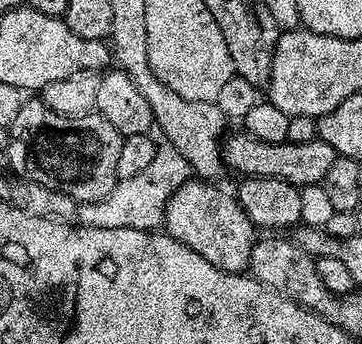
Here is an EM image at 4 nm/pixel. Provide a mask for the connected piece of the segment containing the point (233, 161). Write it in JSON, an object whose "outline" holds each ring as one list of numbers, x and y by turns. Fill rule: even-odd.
{"outline":[[245,132,232,134,225,139,222,156,227,167,231,171,235,170,238,176,288,180,288,184,299,188,316,186,324,180,328,168,332,168,332,160,339,158,332,148,332,144,324,144,324,140,320,140,318,137,308,141,308,143,285,141,280,144,268,144,264,140,256,140]]}

